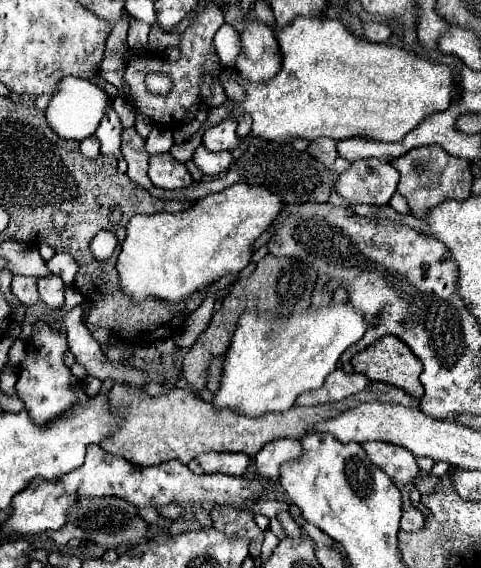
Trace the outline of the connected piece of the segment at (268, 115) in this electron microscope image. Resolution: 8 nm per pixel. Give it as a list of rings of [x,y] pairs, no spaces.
[[[296,18],[292,24],[278,28],[276,30],[276,38],[282,50],[282,70],[264,84],[250,84],[248,80],[240,80],[240,84],[246,90],[246,100],[244,102],[234,102],[234,108],[230,110],[230,118],[236,118],[236,114],[250,114],[254,124],[252,124],[252,134],[266,138],[266,140],[276,140],[276,142],[284,142],[288,144],[292,138],[306,138],[306,140],[316,140],[318,136],[328,136],[334,140],[344,140],[344,138],[352,138],[352,136],[370,136],[382,142],[398,142],[402,140],[412,128],[416,128],[426,116],[434,114],[434,112],[442,112],[446,110],[452,100],[454,100],[454,84],[452,84],[452,70],[446,64],[436,64],[436,62],[428,62],[422,60],[398,46],[392,44],[374,44],[374,42],[364,42],[358,40],[342,22],[338,20],[328,20],[328,18]]]

